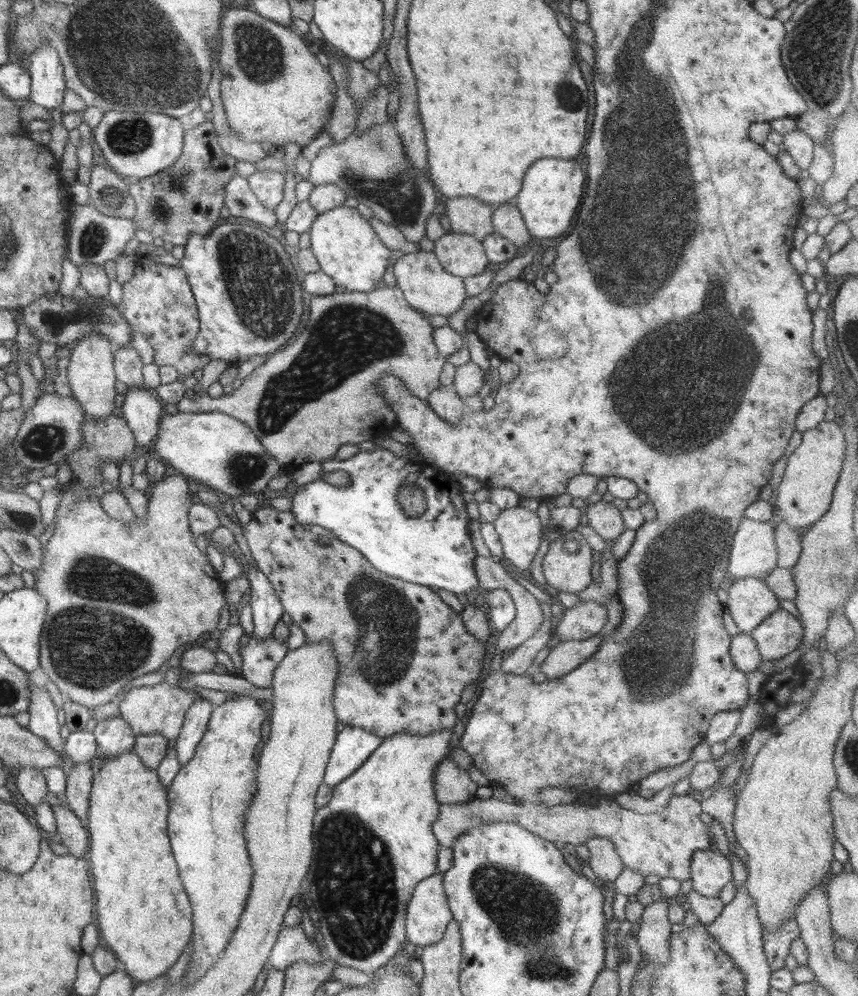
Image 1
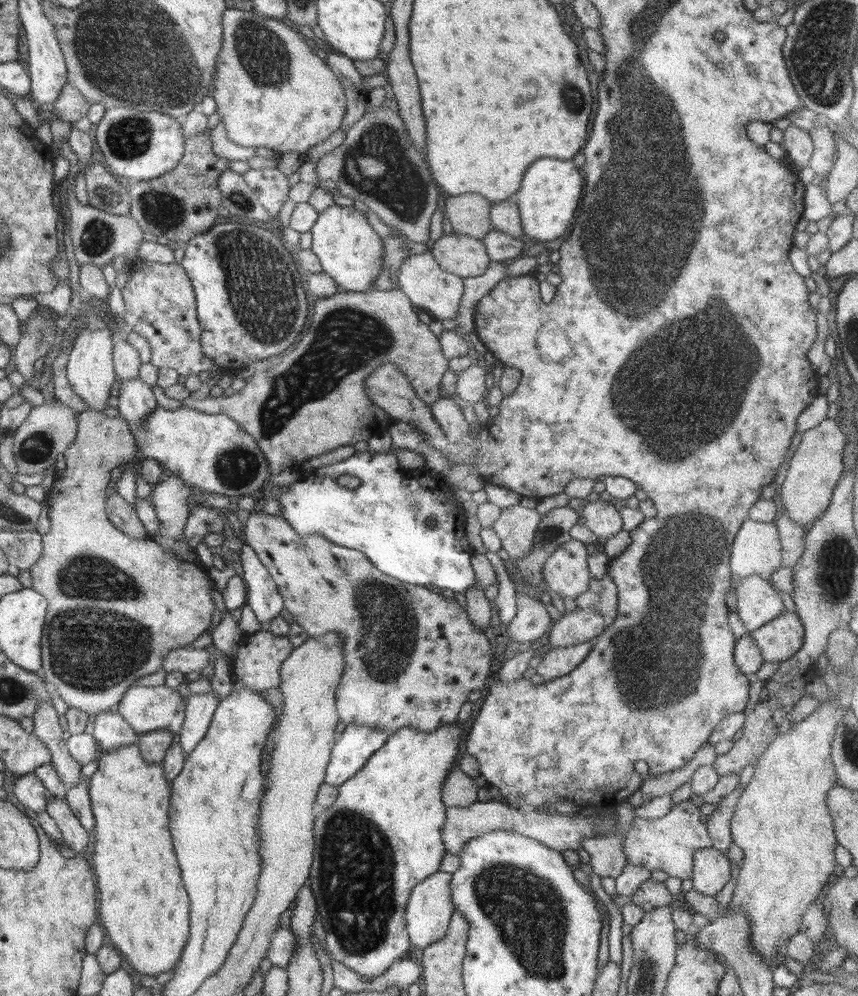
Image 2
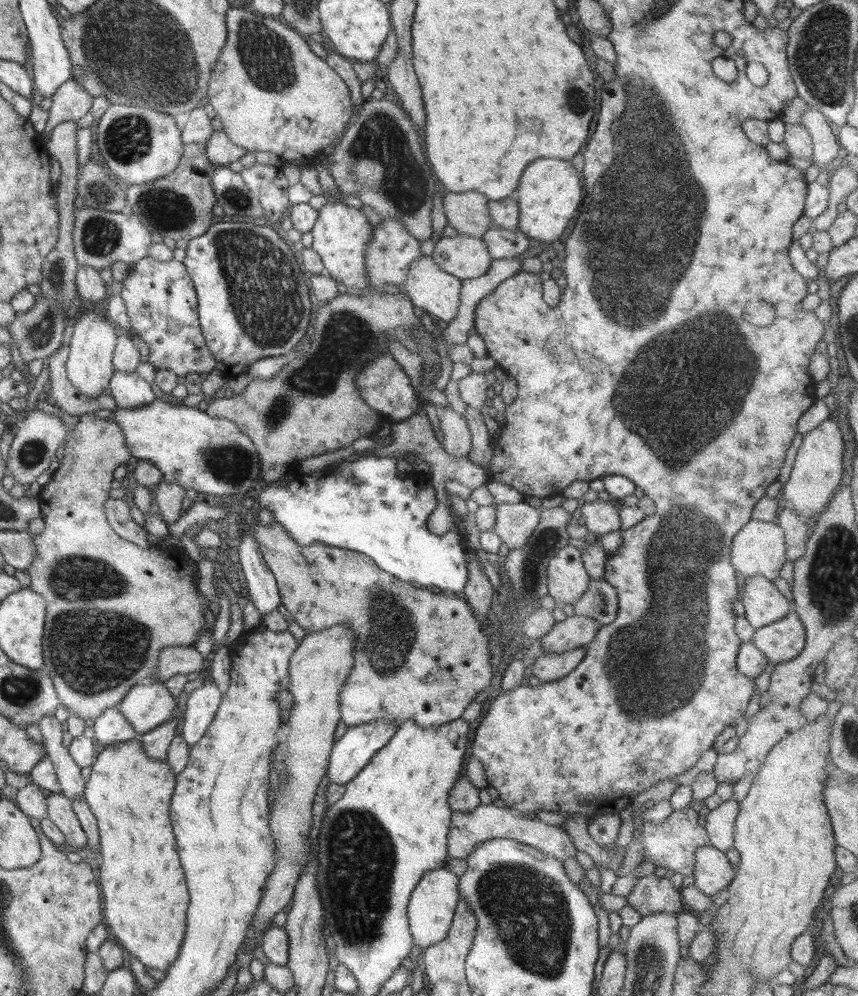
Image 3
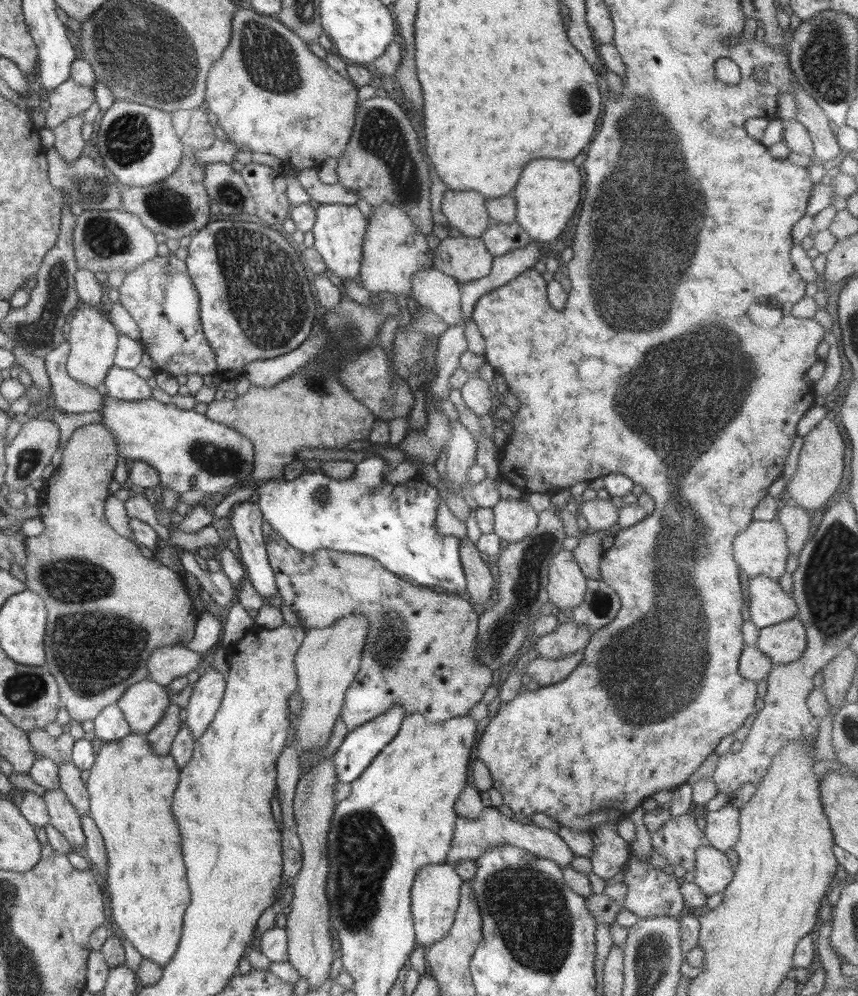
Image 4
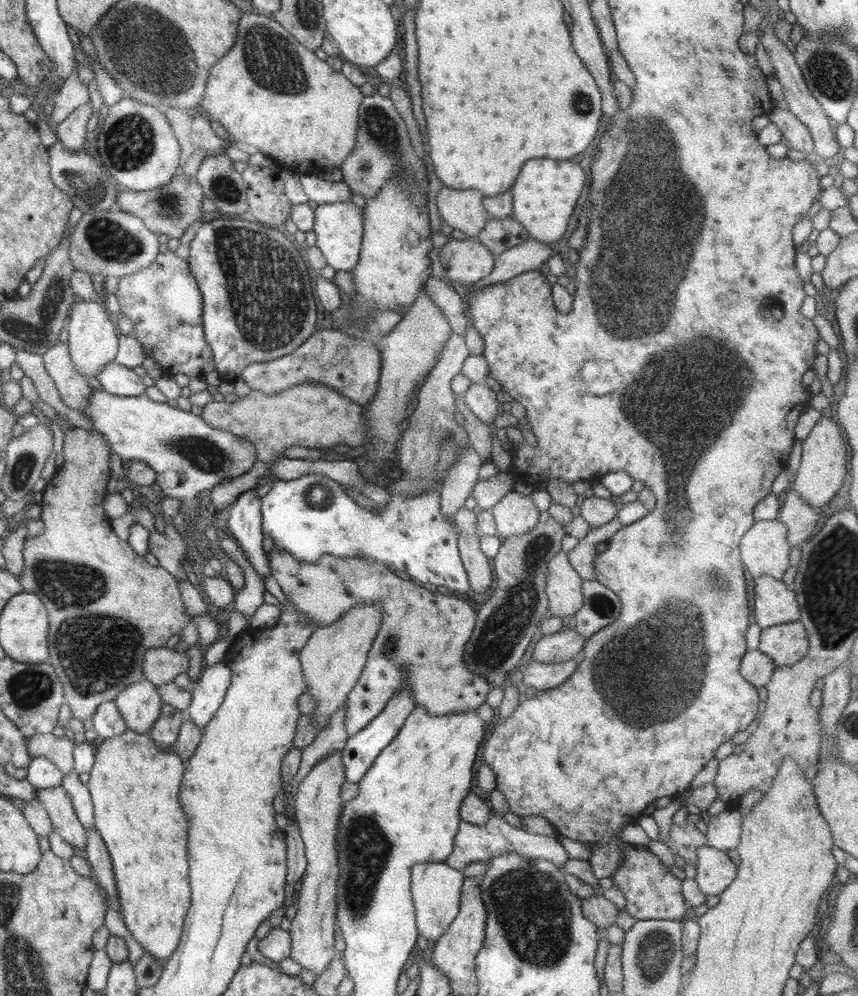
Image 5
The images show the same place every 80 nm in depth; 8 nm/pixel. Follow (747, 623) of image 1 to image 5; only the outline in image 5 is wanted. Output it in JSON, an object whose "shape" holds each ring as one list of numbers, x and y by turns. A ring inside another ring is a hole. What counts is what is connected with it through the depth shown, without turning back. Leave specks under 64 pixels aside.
{"shape":[[769,575,754,580,754,610,756,624,761,628,796,622,800,618,796,595,783,581]]}

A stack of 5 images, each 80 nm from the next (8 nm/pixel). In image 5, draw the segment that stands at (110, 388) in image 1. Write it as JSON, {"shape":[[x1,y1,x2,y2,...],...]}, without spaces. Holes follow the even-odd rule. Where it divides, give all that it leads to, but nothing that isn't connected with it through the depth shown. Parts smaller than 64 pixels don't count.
{"shape":[[78,299,71,306,69,319,66,321,69,330,69,353,75,371,85,376,96,376,108,364,115,360,119,347,119,332,117,325,110,316,103,302,92,302]]}

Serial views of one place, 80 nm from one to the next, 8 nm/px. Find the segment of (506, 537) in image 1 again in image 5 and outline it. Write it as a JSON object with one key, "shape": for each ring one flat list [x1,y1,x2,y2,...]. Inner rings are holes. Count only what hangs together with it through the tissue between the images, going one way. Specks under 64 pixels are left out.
{"shape":[[509,491,491,510,500,535,520,536,539,522,539,510,528,495]]}

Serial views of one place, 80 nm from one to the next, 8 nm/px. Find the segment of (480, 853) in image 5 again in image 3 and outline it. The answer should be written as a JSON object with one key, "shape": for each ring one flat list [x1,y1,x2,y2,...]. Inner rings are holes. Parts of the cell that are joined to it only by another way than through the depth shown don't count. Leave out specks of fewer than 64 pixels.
{"shape":[[501,803,479,804,469,812,452,811,447,837,448,856,460,859,468,858,477,844,482,844,493,837,518,840,522,844,538,848,562,862,574,857,577,852,577,848,570,835,563,829,563,825,546,824,533,815,517,813]]}

